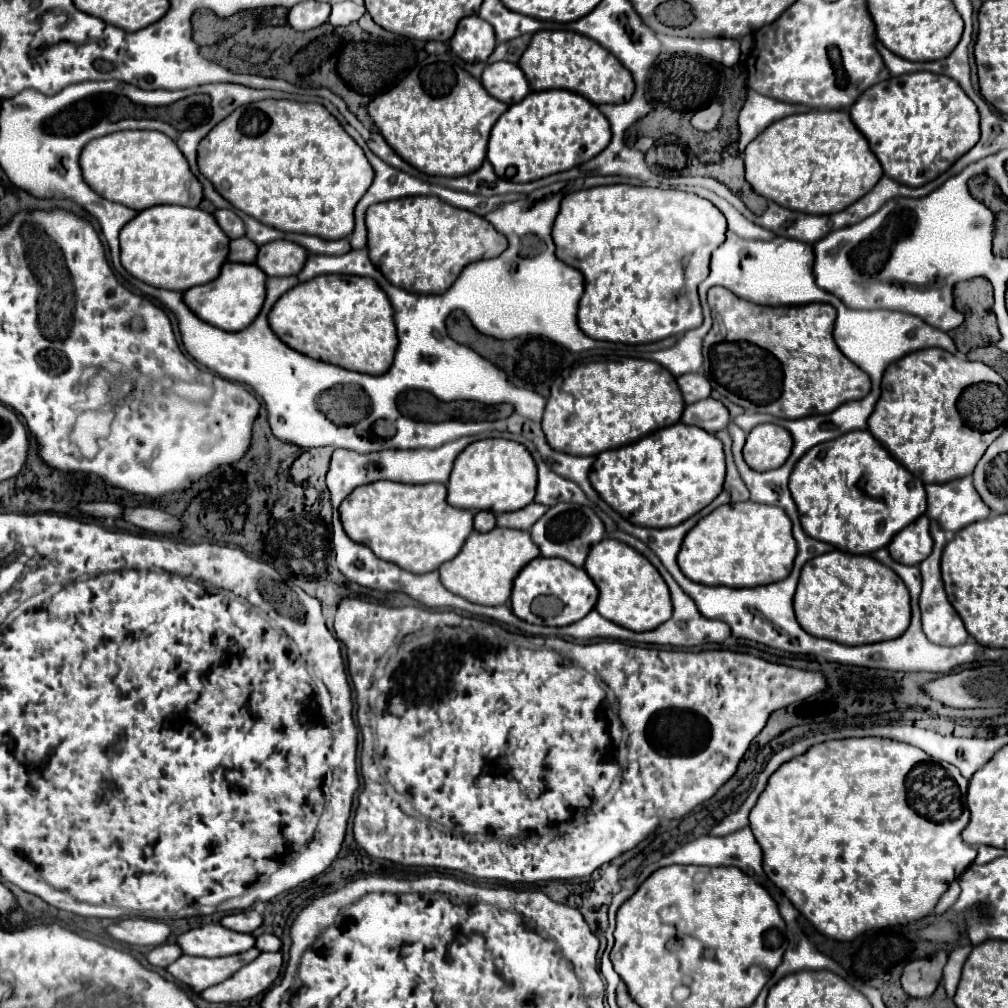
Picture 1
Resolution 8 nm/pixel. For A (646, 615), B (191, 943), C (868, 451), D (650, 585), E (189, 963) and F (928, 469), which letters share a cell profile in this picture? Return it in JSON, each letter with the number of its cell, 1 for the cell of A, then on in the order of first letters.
{"A":1,"B":2,"C":3,"D":1,"E":4,"F":5}

